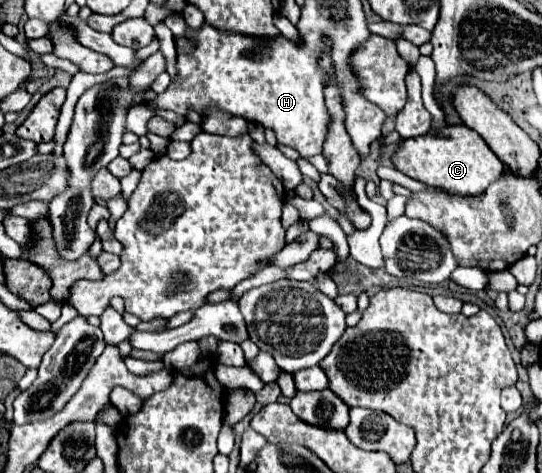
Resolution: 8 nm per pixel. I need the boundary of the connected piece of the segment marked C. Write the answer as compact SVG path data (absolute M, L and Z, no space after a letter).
M444 125L440 131L428 131L428 135L400 141L392 153L392 163L408 177L454 195L480 195L504 173L502 161L496 159L486 141L464 125Z

